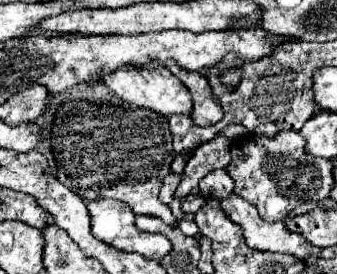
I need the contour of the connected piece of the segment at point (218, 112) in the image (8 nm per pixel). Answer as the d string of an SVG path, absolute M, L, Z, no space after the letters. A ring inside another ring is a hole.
M167 60L167 68L189 88L193 96L193 112L191 112L193 122L197 126L213 126L215 122L219 122L223 116L223 110L219 102L213 100L213 92L207 78L199 72L187 72L179 68L175 60Z

